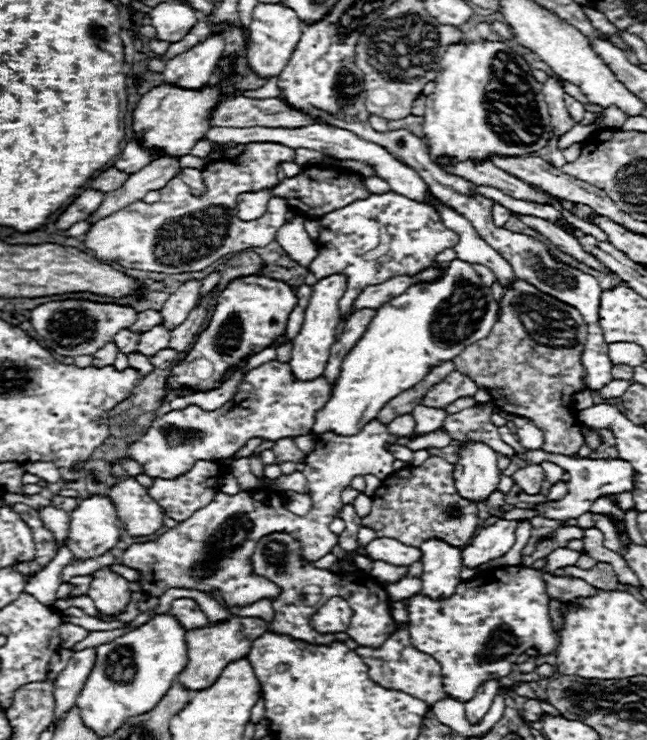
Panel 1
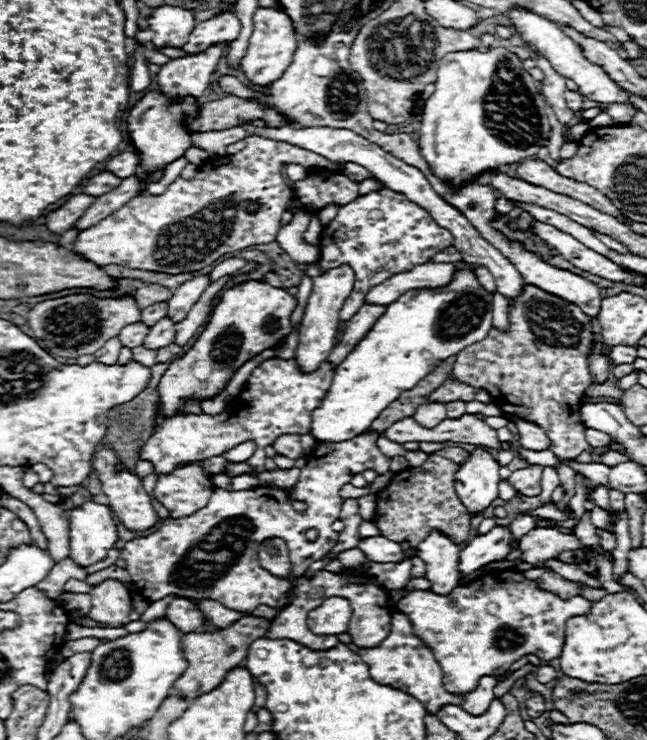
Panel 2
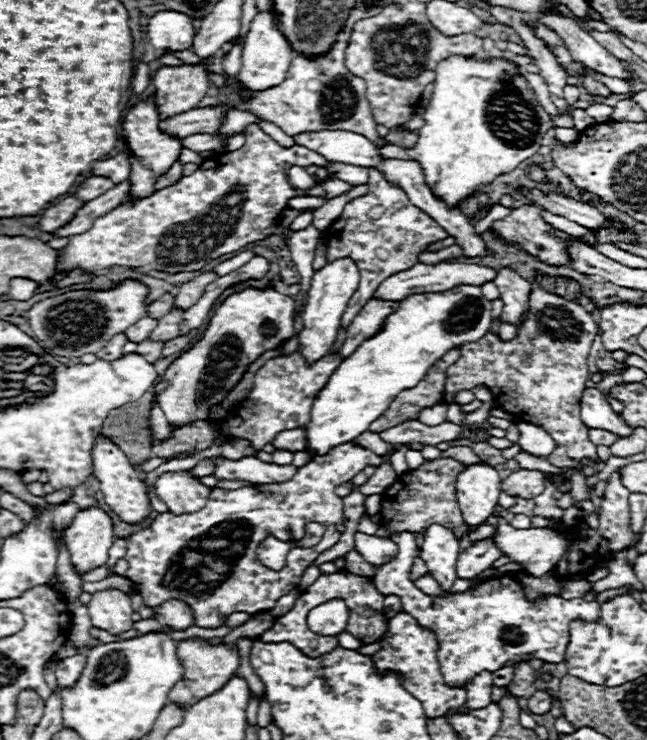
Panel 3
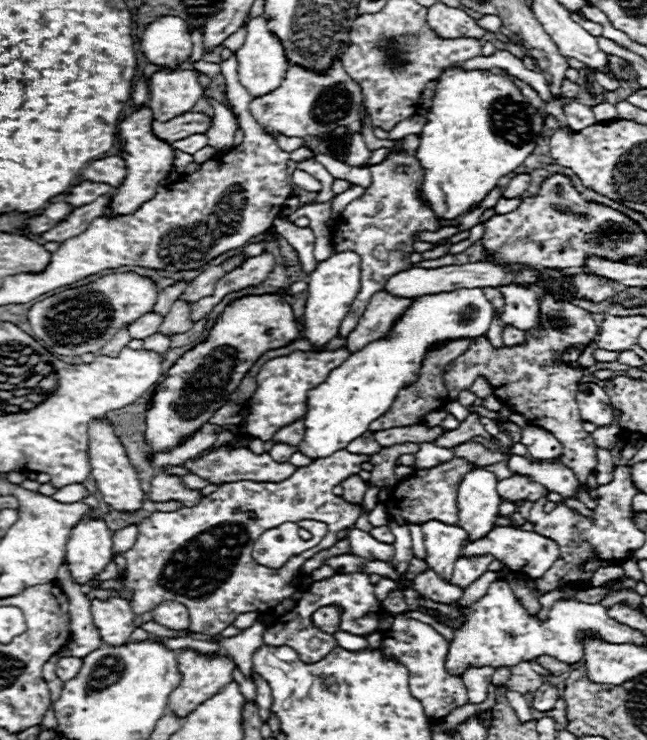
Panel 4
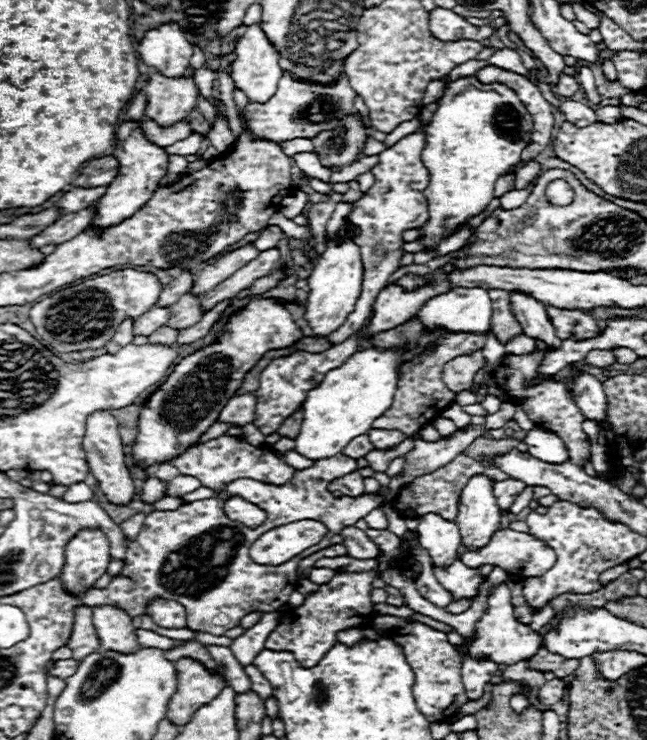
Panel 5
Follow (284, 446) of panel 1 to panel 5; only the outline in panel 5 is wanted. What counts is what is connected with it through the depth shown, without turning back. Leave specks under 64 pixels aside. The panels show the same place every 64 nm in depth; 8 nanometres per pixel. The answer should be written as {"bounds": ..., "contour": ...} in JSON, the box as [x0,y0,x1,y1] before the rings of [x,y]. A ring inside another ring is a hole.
{"bounds":[278,410,302,438],"contour":[[[298,410],[298,414],[286,418],[286,422],[282,422],[282,426],[278,428],[278,434],[288,436],[288,438],[296,438],[298,430],[300,430],[300,424],[302,424],[302,410]]]}

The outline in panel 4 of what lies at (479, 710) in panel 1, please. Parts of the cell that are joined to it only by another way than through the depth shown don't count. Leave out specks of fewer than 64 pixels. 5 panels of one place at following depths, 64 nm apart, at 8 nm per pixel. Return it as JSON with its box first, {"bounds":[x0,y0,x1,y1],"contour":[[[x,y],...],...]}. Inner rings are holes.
{"bounds":[462,666,494,704],"contour":[[[492,666],[468,668],[468,670],[462,674],[464,686],[466,686],[466,690],[468,690],[468,702],[478,704],[478,702],[484,702],[484,700],[486,700],[492,674],[494,674],[494,668],[492,668]]]}

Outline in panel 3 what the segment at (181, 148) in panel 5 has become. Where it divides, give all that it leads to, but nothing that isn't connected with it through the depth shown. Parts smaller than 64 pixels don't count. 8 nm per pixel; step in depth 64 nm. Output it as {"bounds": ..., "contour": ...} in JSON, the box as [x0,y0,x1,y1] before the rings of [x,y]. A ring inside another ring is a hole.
{"bounds":[182,134,220,152],"contour":[[[192,134],[190,138],[182,140],[184,148],[190,148],[194,152],[220,152],[220,136],[212,136],[212,134]]]}

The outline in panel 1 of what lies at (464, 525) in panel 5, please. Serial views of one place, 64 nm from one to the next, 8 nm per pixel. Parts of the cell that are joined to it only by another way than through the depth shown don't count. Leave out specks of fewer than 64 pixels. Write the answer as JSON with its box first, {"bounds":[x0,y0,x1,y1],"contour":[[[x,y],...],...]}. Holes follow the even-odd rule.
{"bounds":[454,442,500,502],"contour":[[[468,442],[460,450],[460,458],[454,466],[454,484],[462,498],[472,502],[484,502],[498,488],[500,470],[498,470],[498,454],[482,444]]]}

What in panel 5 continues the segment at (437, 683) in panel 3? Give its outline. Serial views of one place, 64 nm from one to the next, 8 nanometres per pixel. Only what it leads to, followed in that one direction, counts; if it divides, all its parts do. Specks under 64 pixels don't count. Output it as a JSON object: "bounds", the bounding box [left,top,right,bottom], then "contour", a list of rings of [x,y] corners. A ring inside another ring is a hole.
{"bounds":[392,622,468,722],"contour":[[[410,622],[404,628],[394,628],[392,638],[404,648],[406,660],[410,662],[410,666],[414,666],[414,674],[416,674],[414,698],[418,710],[422,710],[426,718],[432,718],[432,722],[442,722],[454,716],[468,700],[460,678],[462,658],[456,646],[448,642],[448,636],[444,632],[434,630],[420,622]]]}

